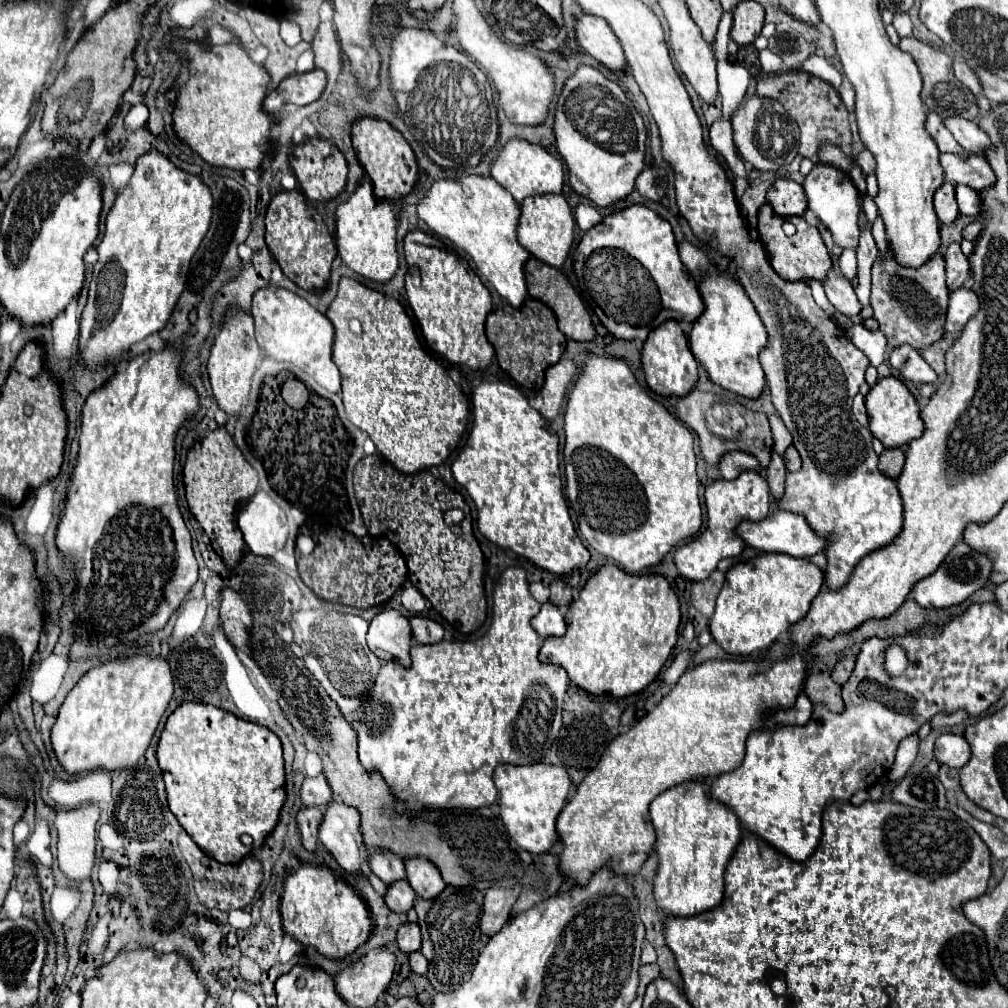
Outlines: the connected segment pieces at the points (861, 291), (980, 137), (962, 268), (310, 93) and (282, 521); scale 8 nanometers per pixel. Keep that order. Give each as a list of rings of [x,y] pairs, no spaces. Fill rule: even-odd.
[[[866,226],[866,228],[862,228],[860,244],[856,248],[856,256],[858,256],[856,296],[858,296],[862,308],[870,306],[870,268],[876,260],[876,254],[878,254],[878,248],[876,248],[876,242],[872,238],[872,226]]]
[[[950,116],[944,118],[944,126],[952,132],[956,142],[966,150],[966,152],[976,152],[980,154],[986,146],[990,146],[988,134],[978,128],[976,122],[960,118],[960,116]]]
[[[950,244],[944,254],[944,260],[946,260],[946,284],[948,284],[948,290],[954,292],[962,286],[964,278],[970,272],[968,258],[960,250],[960,244]]]
[[[322,70],[294,74],[264,98],[262,110],[270,116],[276,116],[286,104],[306,106],[316,98],[320,98],[324,86],[326,86],[326,74]]]
[[[256,490],[242,506],[238,512],[238,528],[250,552],[258,556],[274,556],[284,548],[288,538],[286,514],[264,490]]]

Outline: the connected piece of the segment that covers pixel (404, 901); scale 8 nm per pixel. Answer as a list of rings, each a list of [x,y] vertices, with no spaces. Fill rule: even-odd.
[[[398,880],[398,884],[390,884],[384,894],[384,902],[394,912],[408,912],[414,904],[416,894],[406,880]]]

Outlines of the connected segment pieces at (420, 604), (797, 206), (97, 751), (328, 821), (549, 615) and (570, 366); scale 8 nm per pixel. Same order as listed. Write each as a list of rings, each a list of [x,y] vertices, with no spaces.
[[[406,582],[400,590],[400,600],[402,600],[402,606],[408,610],[408,612],[422,612],[424,606],[426,606],[426,600],[420,596],[420,592],[416,588],[412,588],[410,582]]]
[[[782,178],[774,182],[774,186],[768,190],[768,202],[784,218],[804,216],[808,208],[804,188],[790,178]]]
[[[138,654],[124,660],[112,660],[102,666],[92,668],[66,696],[64,704],[60,706],[60,712],[56,716],[56,724],[52,728],[52,748],[58,764],[68,774],[80,774],[80,772],[122,772],[130,766],[136,766],[136,762],[144,756],[144,752],[150,746],[150,740],[158,728],[158,722],[168,708],[168,702],[172,698],[174,684],[170,666],[160,656],[146,656]]]
[[[332,800],[318,826],[318,838],[348,872],[360,872],[366,862],[366,846],[360,836],[358,810],[340,800]]]
[[[544,602],[542,604],[540,612],[532,618],[532,626],[544,638],[548,638],[548,636],[562,636],[566,632],[564,616],[560,614],[560,608],[554,606],[552,602]]]
[[[562,358],[558,364],[554,364],[546,370],[544,386],[542,386],[542,392],[540,392],[542,398],[544,398],[544,406],[542,406],[540,414],[546,420],[556,418],[556,414],[562,406],[566,388],[570,384],[570,380],[574,378],[574,372],[576,372],[576,364],[572,360],[566,360],[566,358]]]

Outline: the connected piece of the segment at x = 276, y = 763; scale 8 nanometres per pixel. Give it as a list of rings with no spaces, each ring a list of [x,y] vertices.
[[[184,702],[166,720],[158,744],[158,764],[164,774],[172,814],[192,836],[192,840],[196,840],[196,844],[214,860],[220,860],[224,864],[240,862],[242,856],[250,854],[250,848],[240,842],[240,836],[250,834],[254,838],[252,848],[260,848],[262,840],[276,826],[278,812],[286,800],[284,760],[280,738],[268,728],[236,718],[234,714],[212,704]]]

